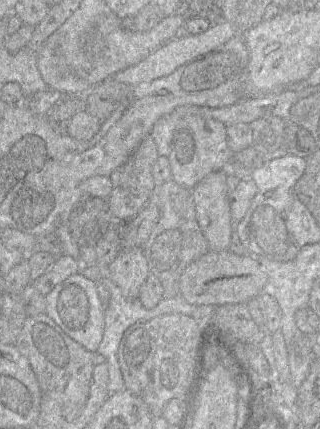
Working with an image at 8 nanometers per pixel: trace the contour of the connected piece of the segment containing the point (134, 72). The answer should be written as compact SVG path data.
M222 21L212 24L209 29L201 34L189 35L180 39L173 38L139 63L116 73L114 79L126 85L138 85L168 76L181 65L197 56L210 52L238 34L240 33L233 24Z

